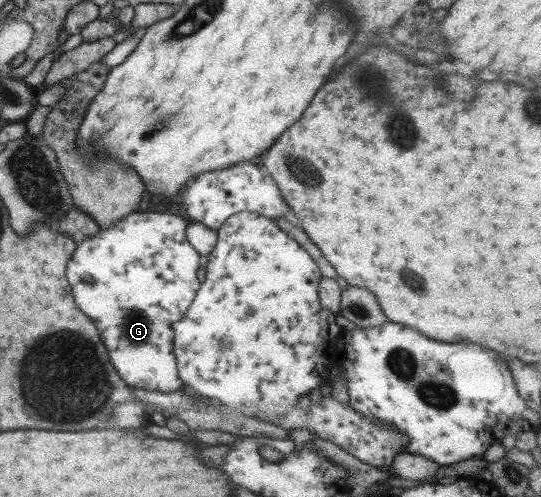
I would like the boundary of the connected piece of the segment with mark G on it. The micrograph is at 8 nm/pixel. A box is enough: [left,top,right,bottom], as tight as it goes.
[65,210,202,392]

